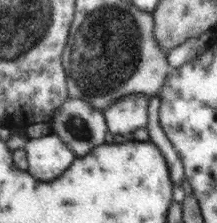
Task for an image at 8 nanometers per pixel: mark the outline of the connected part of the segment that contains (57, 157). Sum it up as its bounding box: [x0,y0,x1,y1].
[23,133,74,182]

